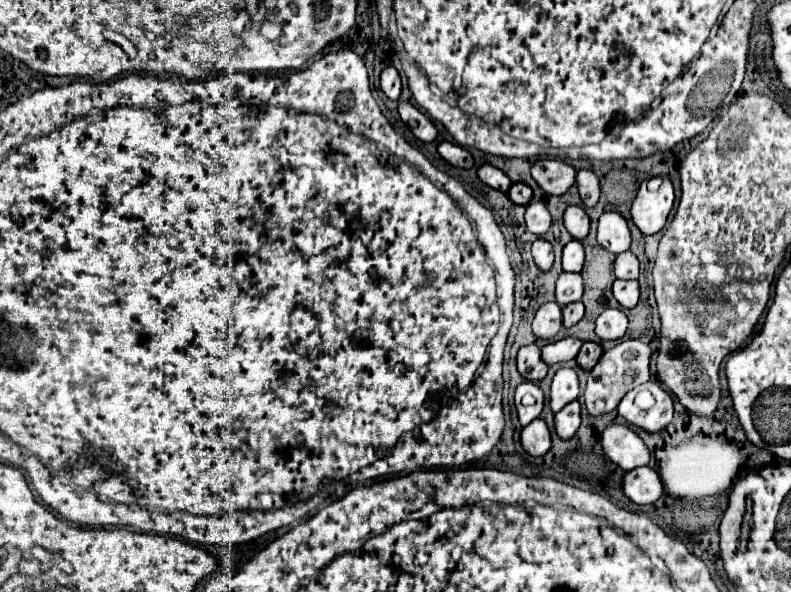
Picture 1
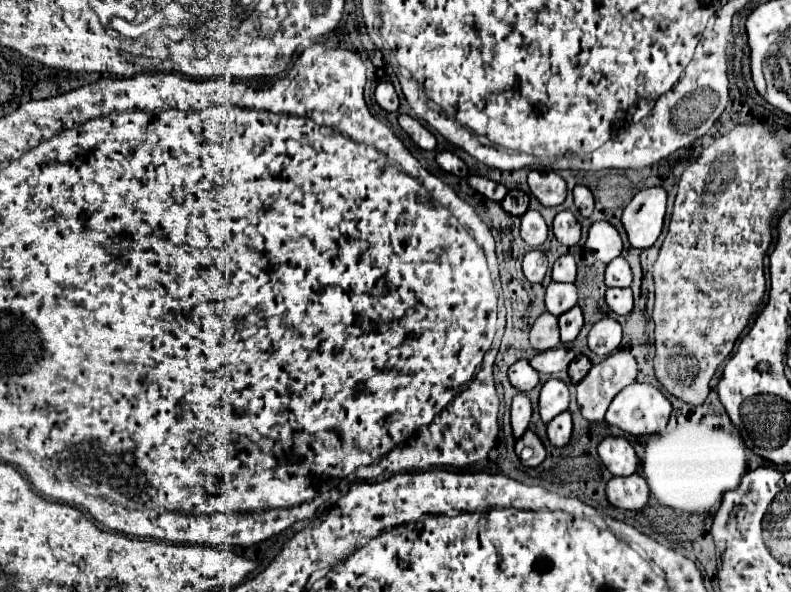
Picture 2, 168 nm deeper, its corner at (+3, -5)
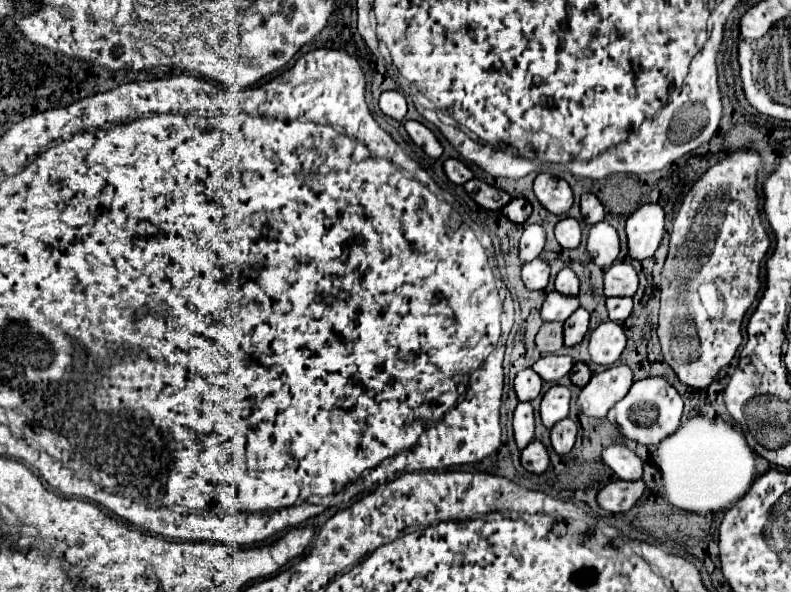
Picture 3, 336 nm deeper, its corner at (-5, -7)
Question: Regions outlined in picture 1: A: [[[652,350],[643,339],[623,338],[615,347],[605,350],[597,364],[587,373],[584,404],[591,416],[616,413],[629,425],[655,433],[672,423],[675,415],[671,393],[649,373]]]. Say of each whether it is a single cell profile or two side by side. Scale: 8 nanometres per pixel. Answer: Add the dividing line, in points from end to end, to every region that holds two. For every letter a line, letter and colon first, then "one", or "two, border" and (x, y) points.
A: two, border (652, 379), (631, 388), (620, 399), (614, 410), (615, 412)

